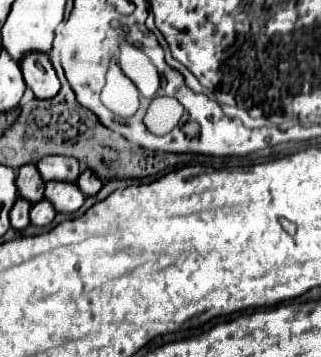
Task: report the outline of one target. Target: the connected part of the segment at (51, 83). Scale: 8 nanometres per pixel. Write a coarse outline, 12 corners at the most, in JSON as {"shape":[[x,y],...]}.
{"shape":[[29,53],[19,67],[37,99],[51,99],[61,83],[47,55]]}

